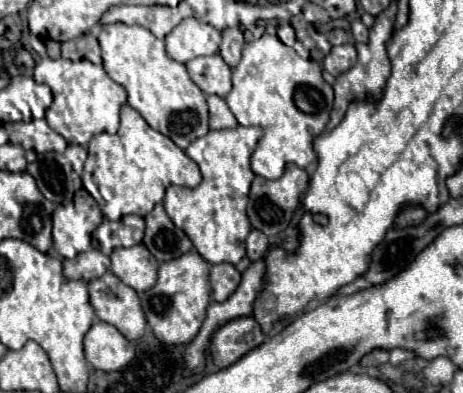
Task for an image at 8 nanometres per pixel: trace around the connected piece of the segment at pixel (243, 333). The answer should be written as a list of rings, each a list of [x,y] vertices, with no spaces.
[[[243,316],[221,326],[211,338],[211,356],[219,368],[227,368],[257,348],[265,334],[253,316]]]

